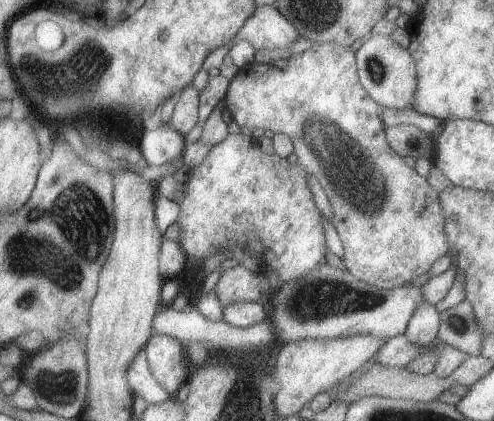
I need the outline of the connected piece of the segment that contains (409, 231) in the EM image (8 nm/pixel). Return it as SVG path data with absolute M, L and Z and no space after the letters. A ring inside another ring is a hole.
M314 43L309 50L294 54L292 57L288 58L288 60L289 64L283 70L273 67L272 65L262 65L261 63L251 63L240 69L236 77L231 80L227 96L224 99L226 109L240 127L245 126L257 133L269 129L273 133L283 133L293 141L294 152L298 157L297 162L306 172L318 178L324 193L330 200L335 215L333 226L336 228L345 249L345 256L342 260L347 270L358 281L367 283L374 288L391 290L402 287L407 282L416 280L419 276L424 276L441 257L448 254L450 249L447 235L444 231L445 215L439 202L440 193L432 188L428 179L424 179L415 169L410 168L410 166L404 162L402 156L397 155L390 149L385 136L386 126L381 117L381 107L372 100L360 83L354 52L352 52L351 48L345 48L333 43Z

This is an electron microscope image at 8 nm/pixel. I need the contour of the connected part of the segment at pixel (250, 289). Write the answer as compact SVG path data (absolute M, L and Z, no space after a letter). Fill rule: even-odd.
M242 265L228 268L218 282L215 294L224 308L238 302L261 302L259 273L253 273Z

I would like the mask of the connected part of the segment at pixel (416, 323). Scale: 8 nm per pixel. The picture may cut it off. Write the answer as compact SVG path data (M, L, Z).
M425 302L410 318L403 336L416 347L423 348L438 338L440 326L441 314L434 305Z

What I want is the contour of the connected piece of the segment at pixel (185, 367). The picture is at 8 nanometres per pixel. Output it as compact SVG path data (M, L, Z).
M152 336L143 348L147 351L152 375L171 396L174 396L174 392L178 392L178 388L181 389L184 386L192 372L182 344L170 336Z

